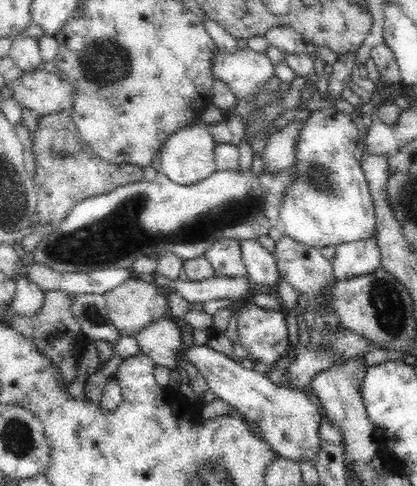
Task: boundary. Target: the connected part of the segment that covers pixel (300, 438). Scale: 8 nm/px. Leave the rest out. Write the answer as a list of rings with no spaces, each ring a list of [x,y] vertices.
[[[193,345],[183,350],[182,363],[193,363],[197,369],[201,371],[201,375],[207,379],[209,390],[217,396],[217,398],[231,404],[241,412],[243,416],[254,422],[261,428],[264,439],[269,442],[277,456],[281,456],[287,460],[293,460],[296,463],[299,460],[310,460],[314,465],[315,458],[321,450],[321,437],[319,437],[319,426],[321,426],[322,411],[317,403],[309,395],[309,392],[302,390],[293,390],[287,387],[280,387],[273,383],[267,374],[259,374],[256,370],[247,370],[239,363],[239,360],[227,355],[225,351],[215,350],[207,345]]]

